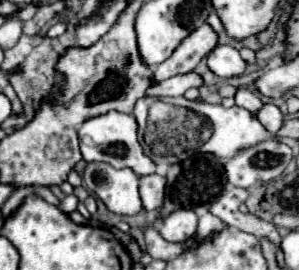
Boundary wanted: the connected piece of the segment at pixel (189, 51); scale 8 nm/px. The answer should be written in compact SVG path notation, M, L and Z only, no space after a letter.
M202 24L200 28L190 32L190 36L186 36L186 40L182 40L182 44L174 50L174 54L168 60L164 60L156 68L152 68L154 82L166 80L166 78L176 76L176 74L192 72L196 68L196 64L216 44L218 44L218 34L212 30L210 24Z

